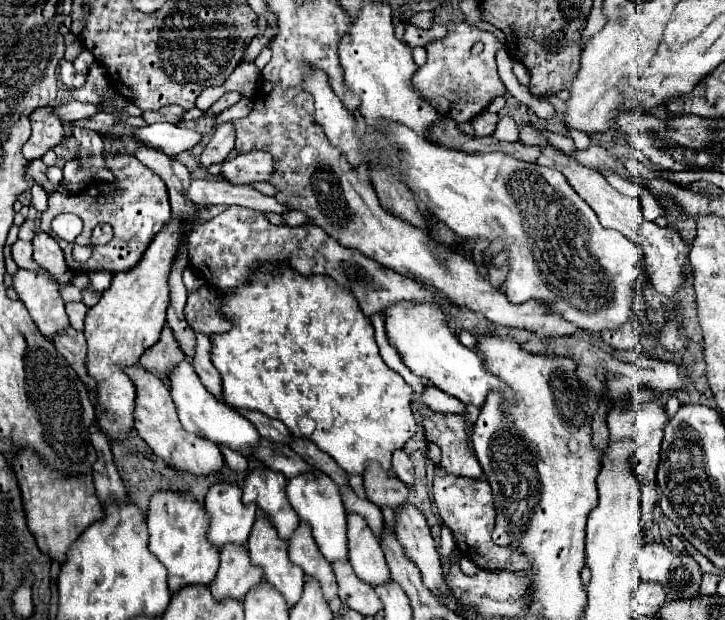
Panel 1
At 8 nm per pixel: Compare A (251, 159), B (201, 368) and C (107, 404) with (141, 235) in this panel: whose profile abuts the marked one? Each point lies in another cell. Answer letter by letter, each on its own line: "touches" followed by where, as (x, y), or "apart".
A: apart
B: apart
C: touches (144, 251)

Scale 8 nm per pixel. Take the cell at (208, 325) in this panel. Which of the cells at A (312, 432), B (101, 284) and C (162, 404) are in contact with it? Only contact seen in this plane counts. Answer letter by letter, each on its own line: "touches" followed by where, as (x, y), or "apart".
A: touches (226, 316)
B: apart
C: apart

